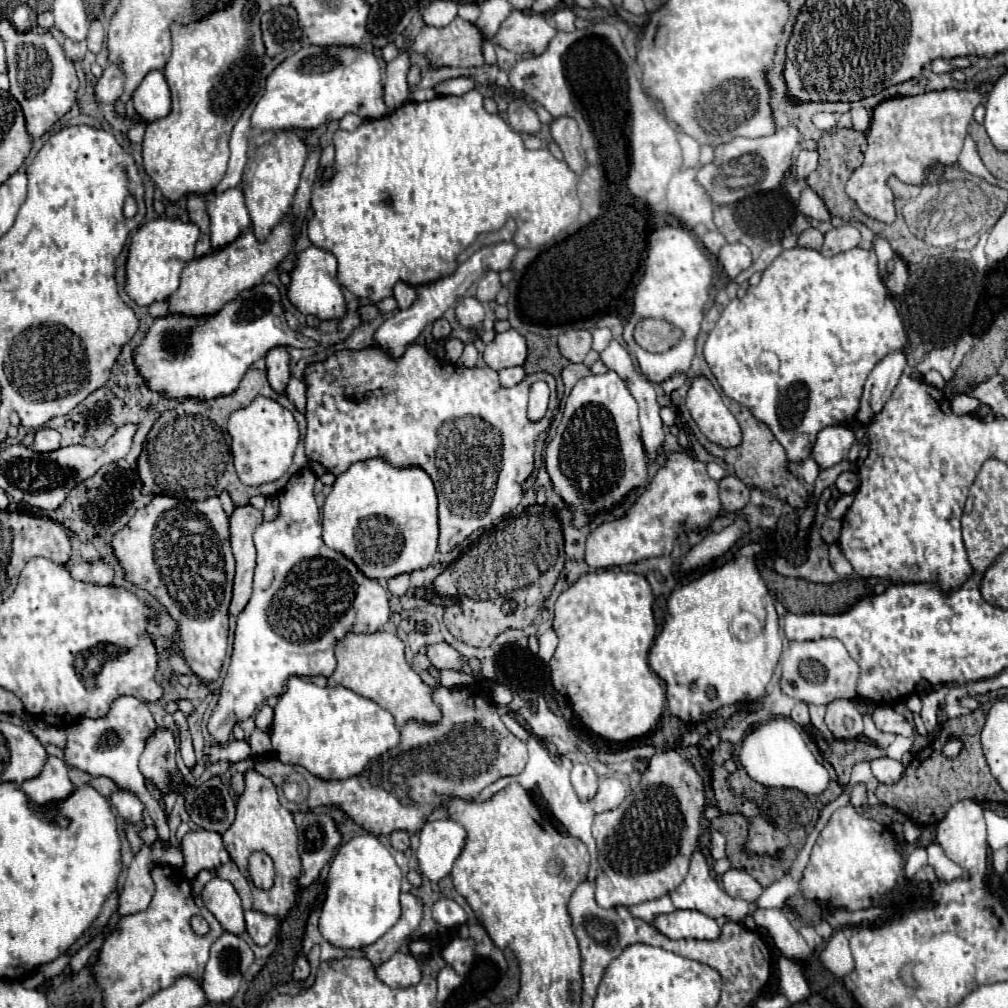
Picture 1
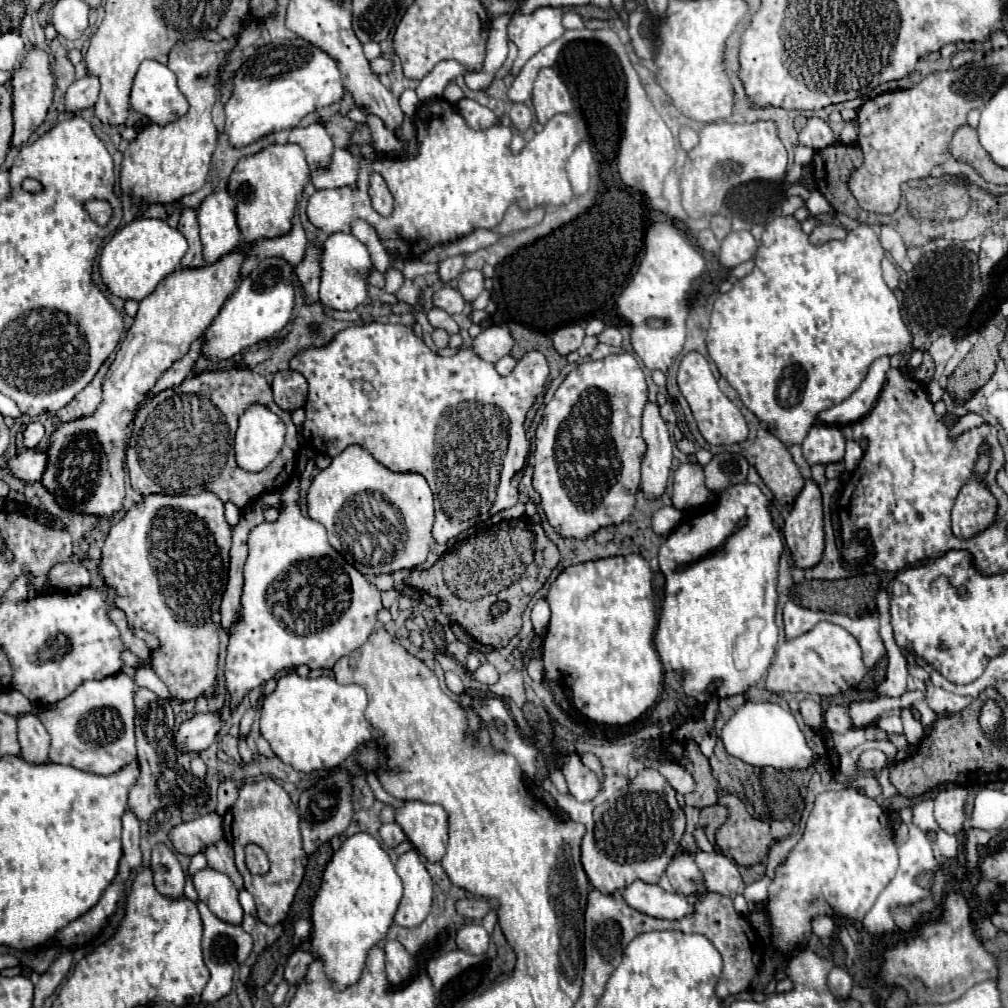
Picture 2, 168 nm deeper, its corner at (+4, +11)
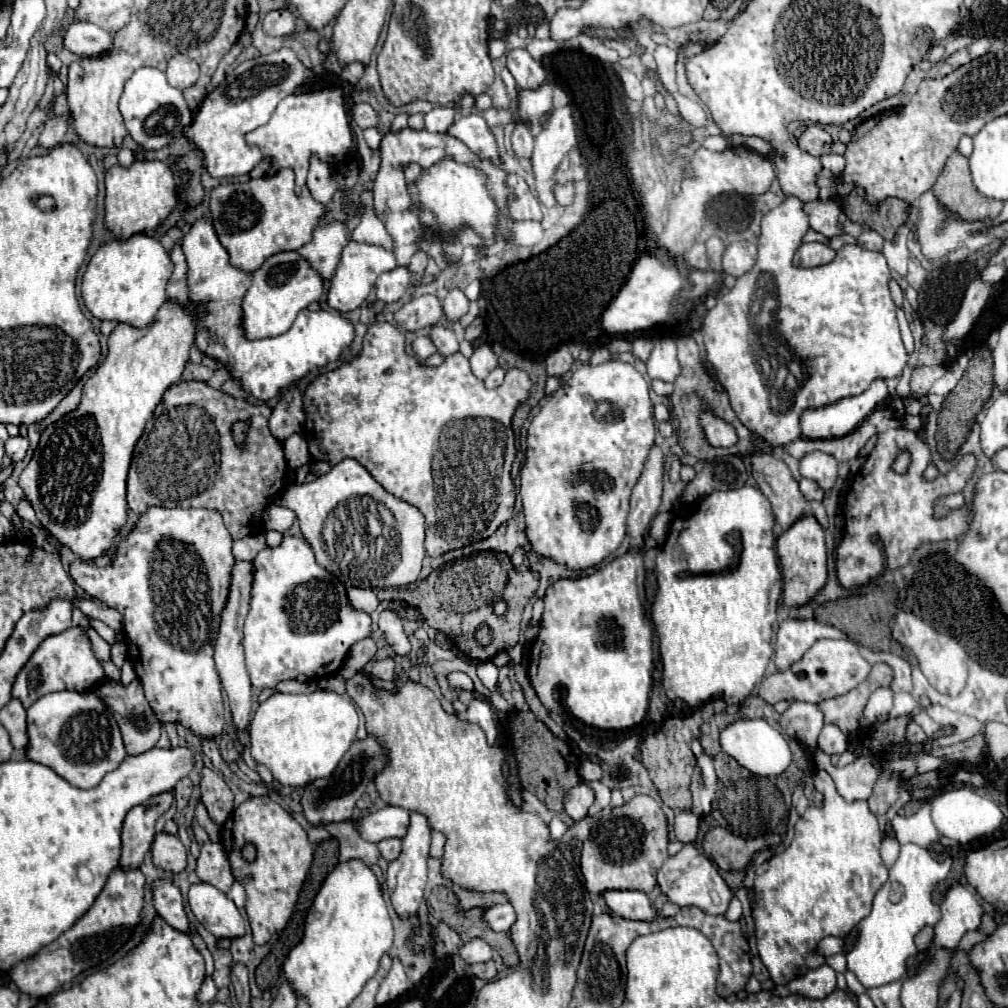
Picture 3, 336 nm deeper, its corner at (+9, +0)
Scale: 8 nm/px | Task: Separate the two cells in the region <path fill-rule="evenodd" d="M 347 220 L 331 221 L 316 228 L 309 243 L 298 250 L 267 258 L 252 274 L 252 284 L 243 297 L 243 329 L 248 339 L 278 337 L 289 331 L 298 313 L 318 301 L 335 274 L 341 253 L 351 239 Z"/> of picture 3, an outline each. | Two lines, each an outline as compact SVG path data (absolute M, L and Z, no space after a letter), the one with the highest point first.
M347 220L331 221L316 228L313 237L298 253L305 257L321 277L331 280L337 265L341 260L341 253L351 239Z
M298 250L277 253L267 258L252 274L252 284L243 297L243 329L248 339L278 337L289 331L298 313L318 301L329 281L311 267Z

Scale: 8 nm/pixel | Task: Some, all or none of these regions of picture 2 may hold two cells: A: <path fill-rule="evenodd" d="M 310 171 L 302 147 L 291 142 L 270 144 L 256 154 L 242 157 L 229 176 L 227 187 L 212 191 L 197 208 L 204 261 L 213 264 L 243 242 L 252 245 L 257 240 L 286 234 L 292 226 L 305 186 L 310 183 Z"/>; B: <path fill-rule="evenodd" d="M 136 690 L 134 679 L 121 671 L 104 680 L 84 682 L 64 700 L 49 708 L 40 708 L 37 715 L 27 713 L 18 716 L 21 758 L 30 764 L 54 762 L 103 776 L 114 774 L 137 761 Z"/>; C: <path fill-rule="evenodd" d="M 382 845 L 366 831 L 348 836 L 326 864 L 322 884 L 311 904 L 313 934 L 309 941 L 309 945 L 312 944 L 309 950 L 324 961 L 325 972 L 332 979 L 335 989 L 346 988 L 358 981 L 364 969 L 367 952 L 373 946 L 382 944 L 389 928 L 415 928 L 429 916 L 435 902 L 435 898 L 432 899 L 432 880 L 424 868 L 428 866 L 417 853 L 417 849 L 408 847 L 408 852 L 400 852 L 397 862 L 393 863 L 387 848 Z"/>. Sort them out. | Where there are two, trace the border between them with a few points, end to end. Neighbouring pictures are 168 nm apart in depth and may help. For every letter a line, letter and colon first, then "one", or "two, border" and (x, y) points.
A: two, border (227, 187), (227, 191), (234, 203), (237, 226), (244, 241)
B: two, border (37, 715), (50, 737), (49, 761)
C: two, border (395, 863), (395, 871), (402, 883), (402, 895), (392, 918), (394, 925)

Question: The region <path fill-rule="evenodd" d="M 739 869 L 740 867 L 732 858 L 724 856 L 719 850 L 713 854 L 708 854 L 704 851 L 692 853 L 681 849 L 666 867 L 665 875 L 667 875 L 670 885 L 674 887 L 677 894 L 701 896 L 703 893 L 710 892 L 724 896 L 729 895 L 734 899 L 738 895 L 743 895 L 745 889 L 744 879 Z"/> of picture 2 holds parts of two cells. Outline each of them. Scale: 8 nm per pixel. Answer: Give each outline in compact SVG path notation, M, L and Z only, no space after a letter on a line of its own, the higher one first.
M681 849L666 867L665 875L677 894L701 896L707 893L702 871L698 868L694 855L690 851Z
M719 850L713 854L704 851L693 853L696 864L704 878L707 892L731 896L733 899L743 895L744 879L739 872L740 867L729 856Z

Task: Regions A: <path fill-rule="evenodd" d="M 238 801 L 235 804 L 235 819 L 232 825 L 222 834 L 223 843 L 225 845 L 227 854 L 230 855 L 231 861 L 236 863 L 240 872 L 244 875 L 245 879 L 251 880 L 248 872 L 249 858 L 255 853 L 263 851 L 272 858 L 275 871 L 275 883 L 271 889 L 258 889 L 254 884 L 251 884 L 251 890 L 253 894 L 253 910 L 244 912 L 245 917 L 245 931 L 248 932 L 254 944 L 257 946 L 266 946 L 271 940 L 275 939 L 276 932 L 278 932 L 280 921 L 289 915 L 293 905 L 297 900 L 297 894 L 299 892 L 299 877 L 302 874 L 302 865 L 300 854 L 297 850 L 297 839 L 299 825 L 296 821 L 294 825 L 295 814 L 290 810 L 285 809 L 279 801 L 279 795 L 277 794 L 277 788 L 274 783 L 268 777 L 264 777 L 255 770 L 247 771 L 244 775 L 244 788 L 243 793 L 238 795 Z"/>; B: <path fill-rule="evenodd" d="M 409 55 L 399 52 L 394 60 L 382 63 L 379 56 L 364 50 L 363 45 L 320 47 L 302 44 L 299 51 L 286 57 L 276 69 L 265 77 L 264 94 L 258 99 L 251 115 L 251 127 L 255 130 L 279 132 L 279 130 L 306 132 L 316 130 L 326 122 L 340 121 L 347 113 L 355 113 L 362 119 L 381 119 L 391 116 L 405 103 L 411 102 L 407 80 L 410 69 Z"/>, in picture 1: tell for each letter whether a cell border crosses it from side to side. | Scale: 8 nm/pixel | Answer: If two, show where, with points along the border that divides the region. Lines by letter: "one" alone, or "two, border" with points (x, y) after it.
A: two, border (253, 910), (270, 914), (280, 920)
B: two, border (384, 65), (382, 99), (393, 111)

